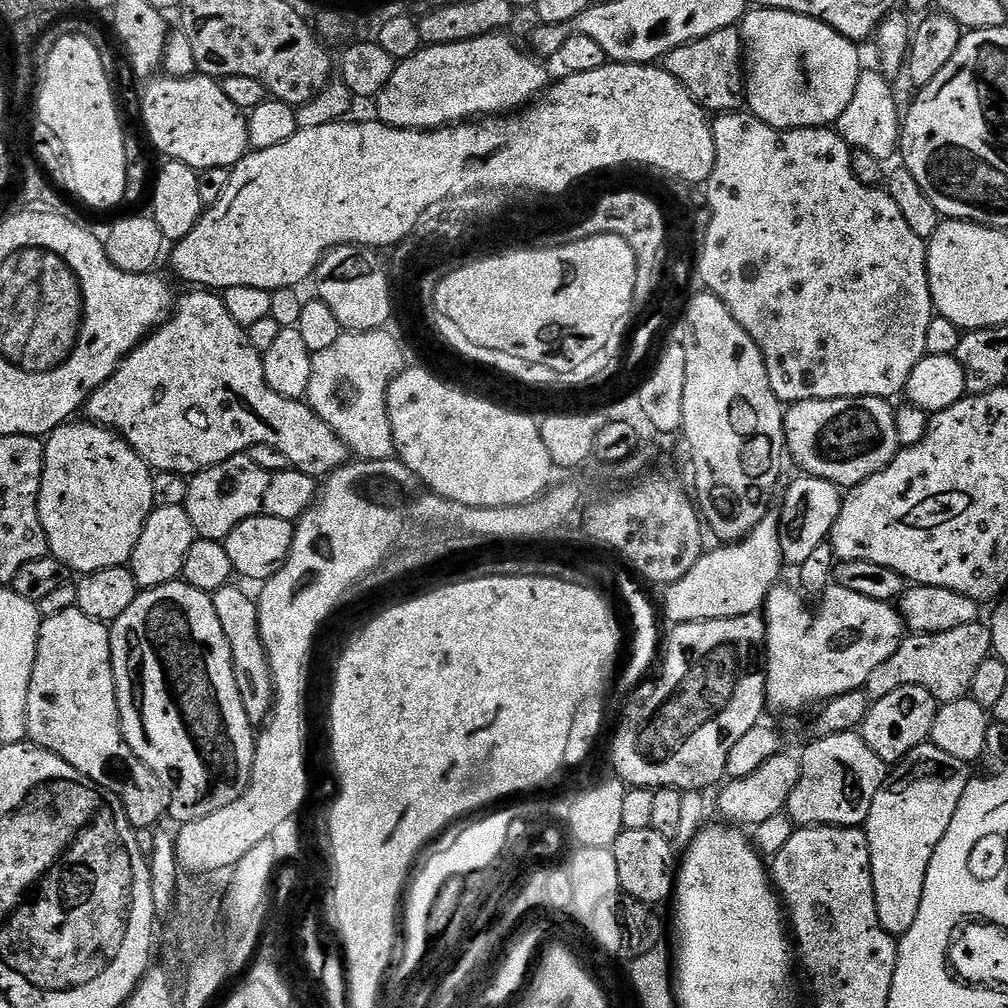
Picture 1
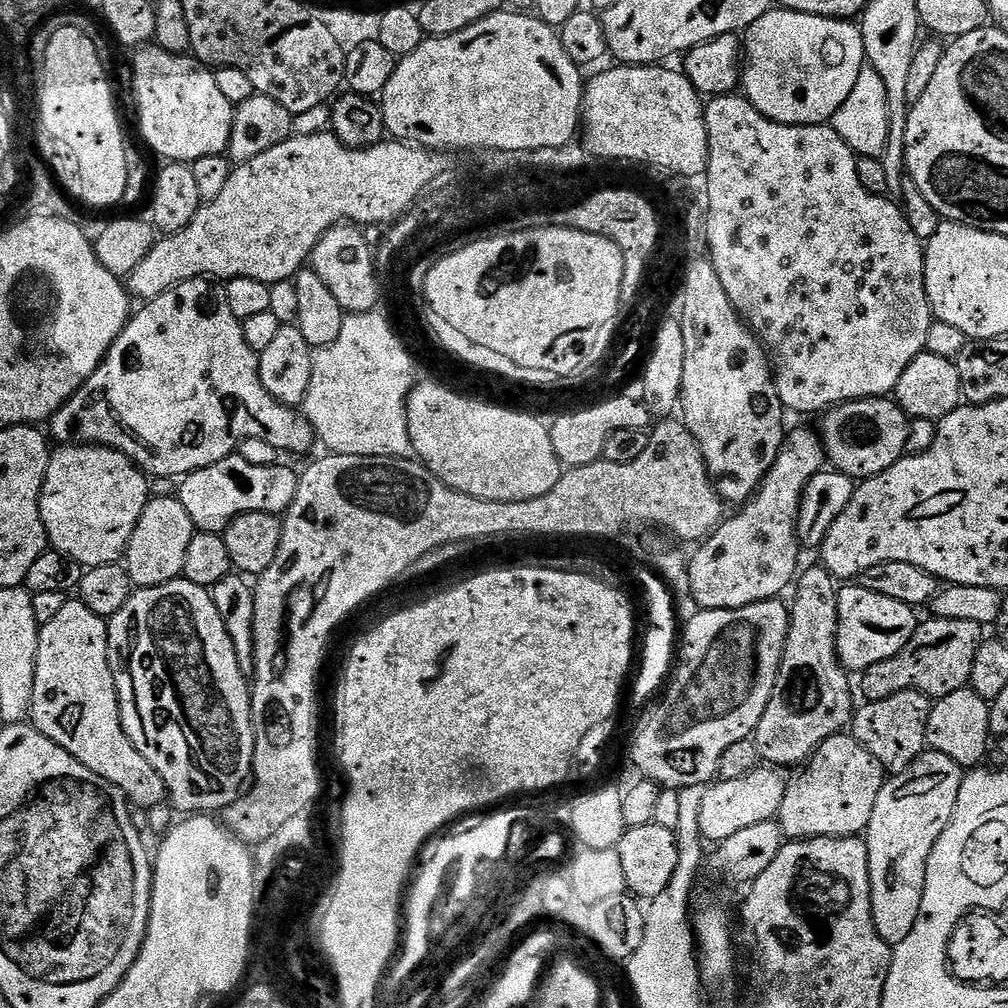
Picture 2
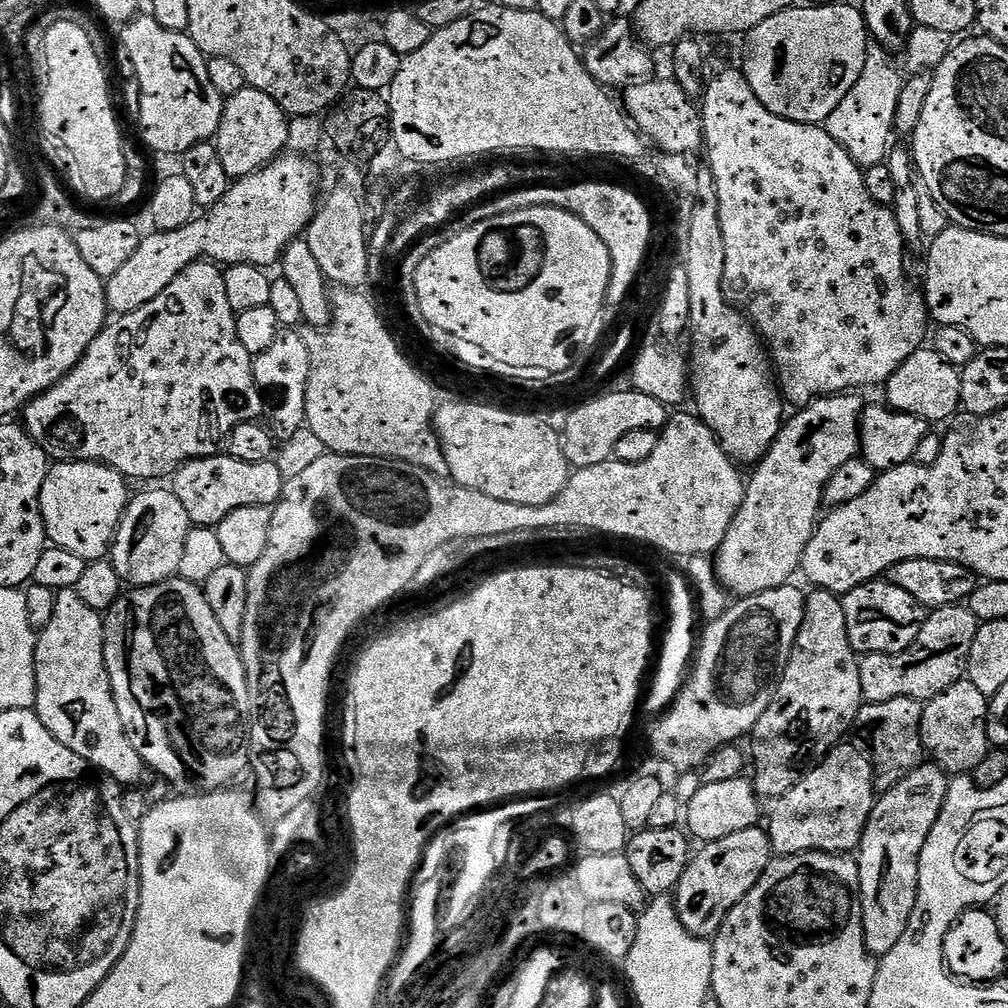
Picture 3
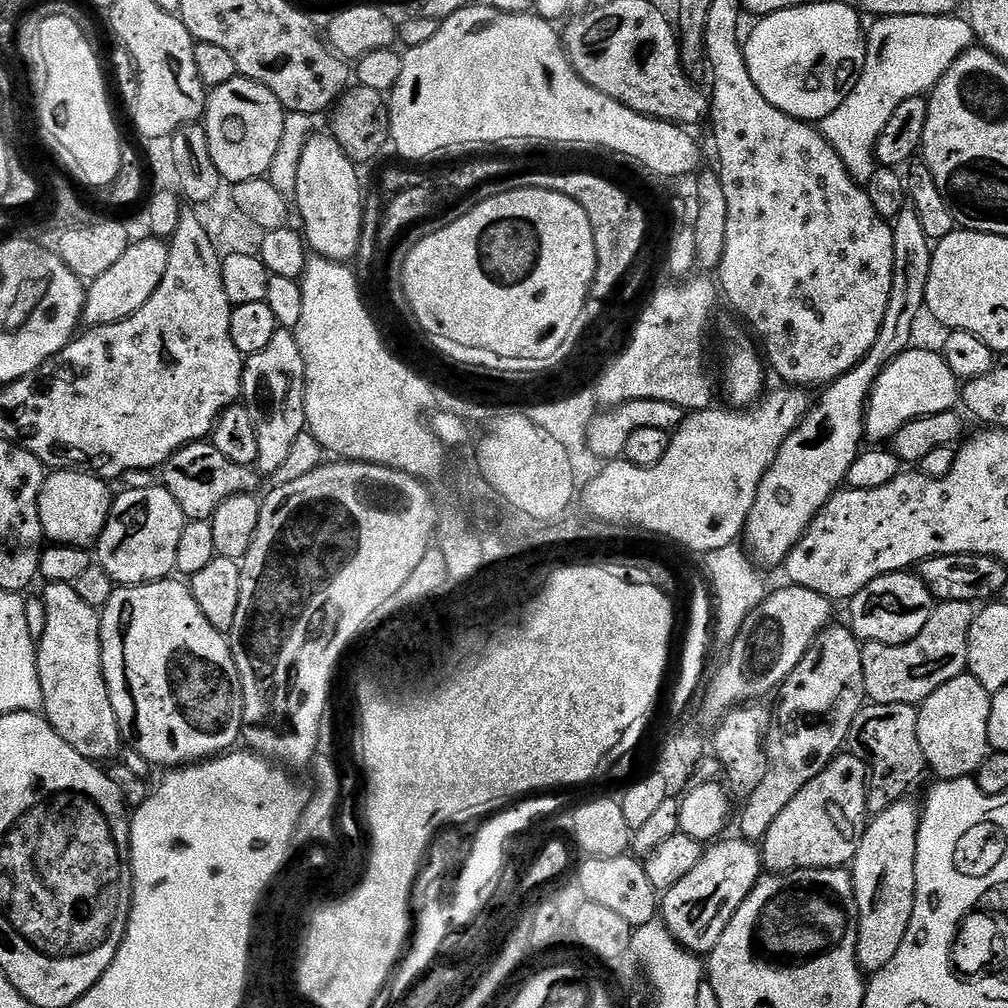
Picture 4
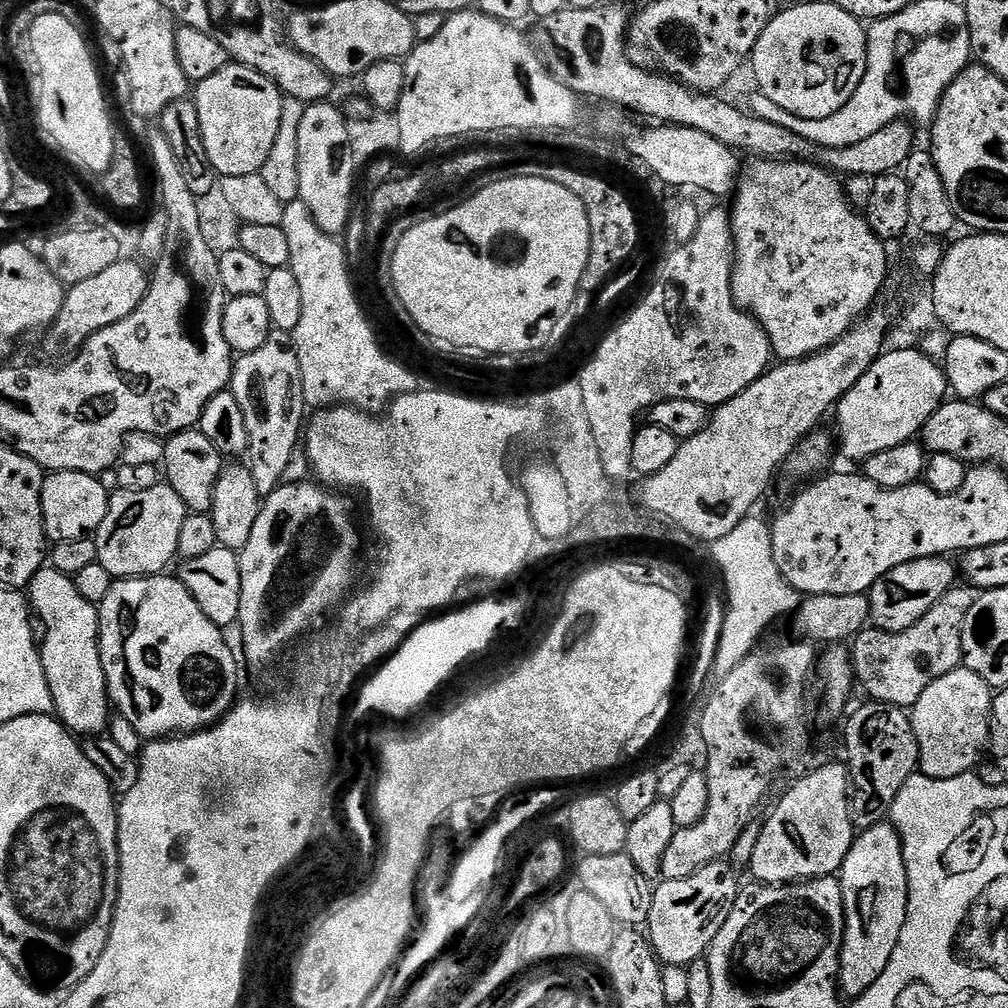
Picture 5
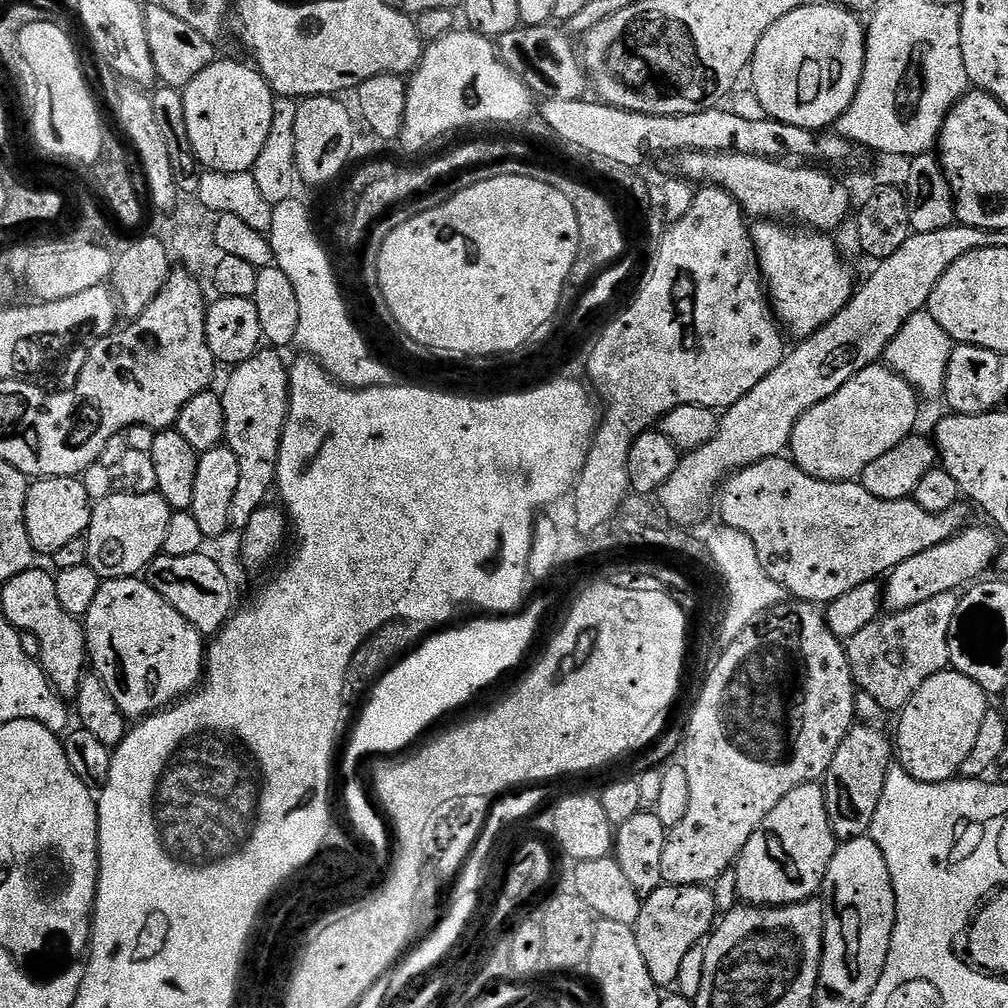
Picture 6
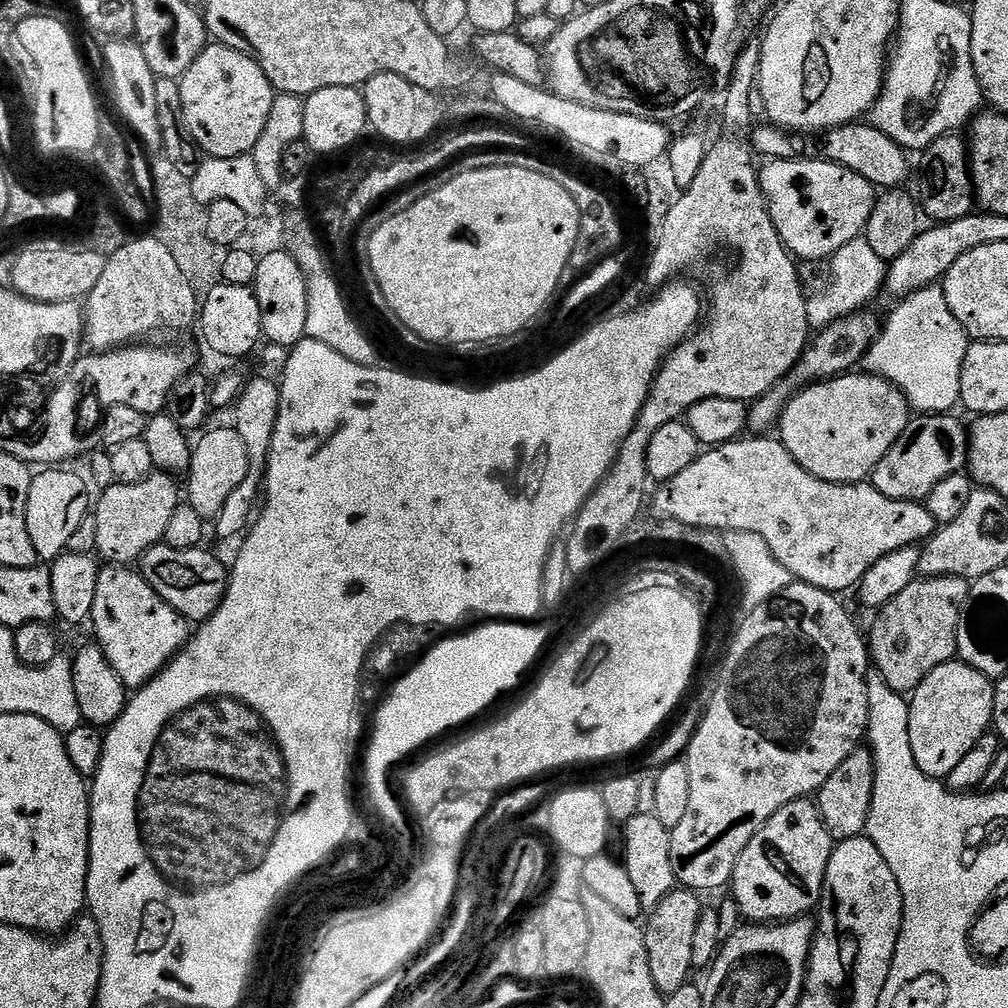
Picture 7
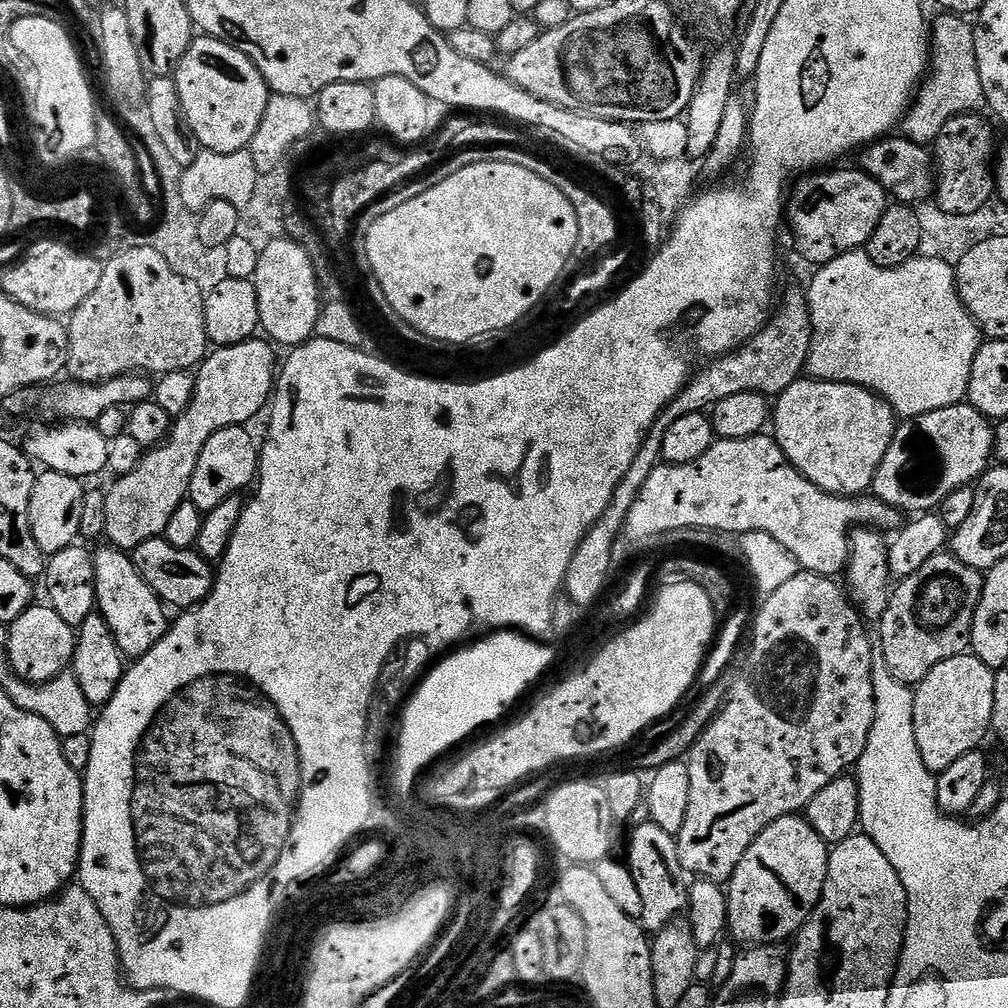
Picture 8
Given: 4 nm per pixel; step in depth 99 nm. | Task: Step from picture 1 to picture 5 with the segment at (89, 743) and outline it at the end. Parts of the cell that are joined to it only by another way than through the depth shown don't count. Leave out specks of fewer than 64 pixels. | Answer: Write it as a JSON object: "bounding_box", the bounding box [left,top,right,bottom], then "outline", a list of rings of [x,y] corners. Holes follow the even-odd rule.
{"bounding_box":[26,566,110,737],"outline":[[[51,566],[40,569],[26,589],[30,608],[42,618],[46,634],[39,645],[46,682],[54,698],[55,715],[77,737],[102,733],[109,727],[110,701],[108,683],[100,657],[100,614],[97,605],[82,598],[71,576]]]}

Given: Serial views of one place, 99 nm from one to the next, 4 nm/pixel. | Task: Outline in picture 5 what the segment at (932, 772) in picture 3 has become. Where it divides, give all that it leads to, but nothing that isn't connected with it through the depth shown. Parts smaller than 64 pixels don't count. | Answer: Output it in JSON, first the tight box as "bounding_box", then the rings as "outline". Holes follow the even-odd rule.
{"bounding_box":[838,823,908,998],"outline":[[[891,823],[863,829],[853,839],[838,879],[844,891],[844,945],[840,947],[838,987],[845,997],[855,998],[882,978],[890,954],[900,941],[902,926],[906,926],[908,879],[904,848]]]}

